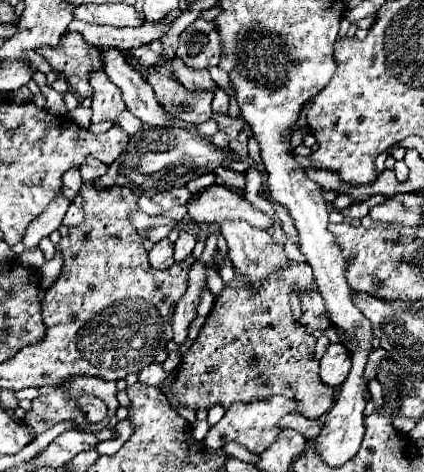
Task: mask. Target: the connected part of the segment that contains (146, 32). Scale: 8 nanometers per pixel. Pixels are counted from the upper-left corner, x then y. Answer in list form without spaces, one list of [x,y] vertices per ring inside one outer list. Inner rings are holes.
[[[73,20],[67,32],[79,32],[83,38],[97,48],[127,48],[147,44],[151,40],[159,40],[169,30],[169,24],[145,24],[139,28],[107,28],[95,24],[83,24],[81,20]]]

